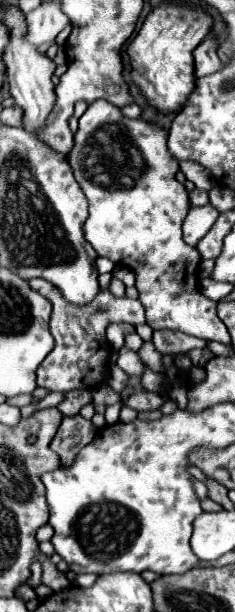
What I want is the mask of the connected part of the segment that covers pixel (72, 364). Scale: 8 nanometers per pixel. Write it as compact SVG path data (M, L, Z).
M32 278L30 286L52 302L50 332L56 340L54 350L44 358L44 362L38 368L38 386L46 388L50 392L68 392L74 388L94 390L108 378L108 370L110 370L110 366L108 366L110 344L104 334L108 324L112 324L112 322L140 324L140 322L144 322L144 306L140 304L140 300L128 300L126 296L114 298L108 290L100 290L96 300L92 300L92 304L88 304L88 308L76 308L76 306L70 306L60 296L60 292L46 280Z

